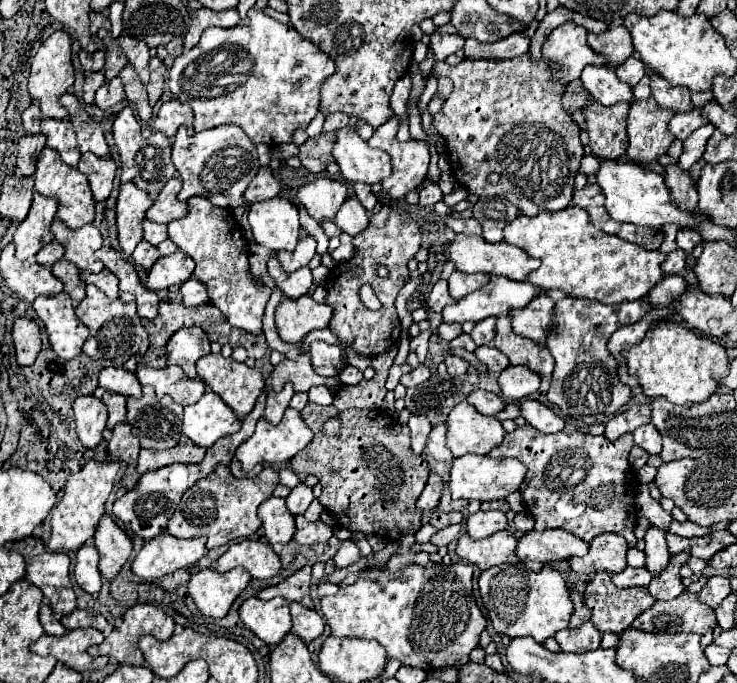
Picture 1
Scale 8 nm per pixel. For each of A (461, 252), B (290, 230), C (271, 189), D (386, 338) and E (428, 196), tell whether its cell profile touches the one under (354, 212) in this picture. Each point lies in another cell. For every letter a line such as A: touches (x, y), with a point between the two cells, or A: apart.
A: apart
B: apart
C: apart
D: touches (366, 228)
E: apart

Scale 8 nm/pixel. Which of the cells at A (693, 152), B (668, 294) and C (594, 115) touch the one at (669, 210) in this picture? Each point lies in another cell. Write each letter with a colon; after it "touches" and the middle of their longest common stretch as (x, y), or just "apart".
A: apart
B: apart
C: touches (612, 158)

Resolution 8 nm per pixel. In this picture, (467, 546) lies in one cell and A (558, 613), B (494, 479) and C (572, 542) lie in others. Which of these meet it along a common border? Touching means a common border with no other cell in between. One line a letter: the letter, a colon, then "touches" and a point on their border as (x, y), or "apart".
A: touches (500, 564)
B: apart
C: touches (514, 550)

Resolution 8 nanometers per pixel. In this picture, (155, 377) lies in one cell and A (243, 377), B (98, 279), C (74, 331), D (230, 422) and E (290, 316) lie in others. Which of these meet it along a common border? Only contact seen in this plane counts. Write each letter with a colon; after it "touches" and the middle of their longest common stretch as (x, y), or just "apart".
A: touches (203, 382)
B: apart
C: apart
D: touches (197, 401)
E: apart

